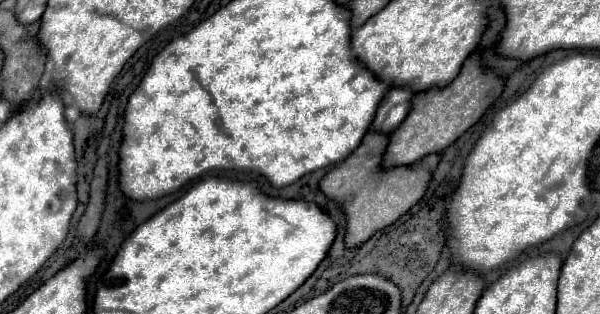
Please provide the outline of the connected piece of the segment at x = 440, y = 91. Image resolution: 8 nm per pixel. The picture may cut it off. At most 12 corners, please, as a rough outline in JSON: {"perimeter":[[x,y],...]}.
{"perimeter":[[462,64],[412,98],[382,170],[440,154],[482,118],[504,82]]}

